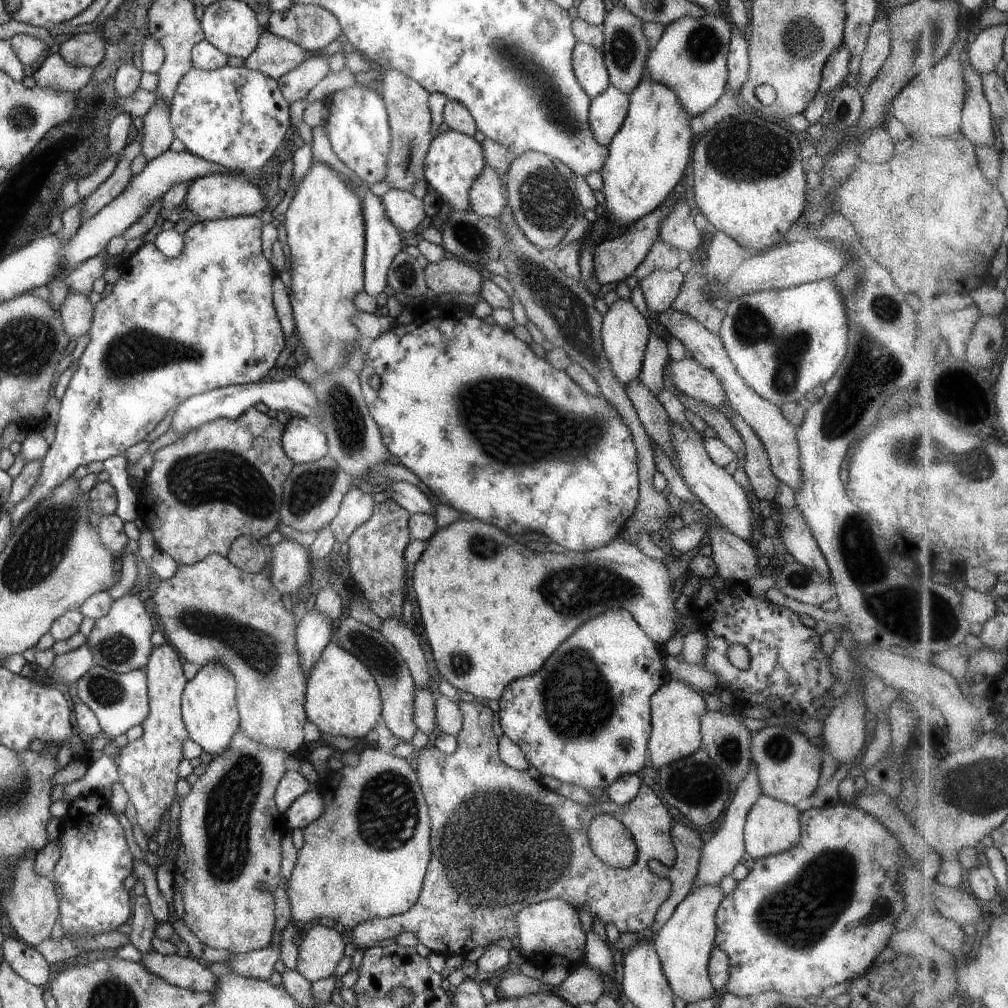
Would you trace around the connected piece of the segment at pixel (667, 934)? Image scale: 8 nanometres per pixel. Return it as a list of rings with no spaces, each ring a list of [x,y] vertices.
[[[718,883],[693,887],[652,938],[673,996],[681,998],[686,1004],[712,999],[719,994],[710,980],[708,963],[712,949],[716,947],[716,913],[724,897]]]

